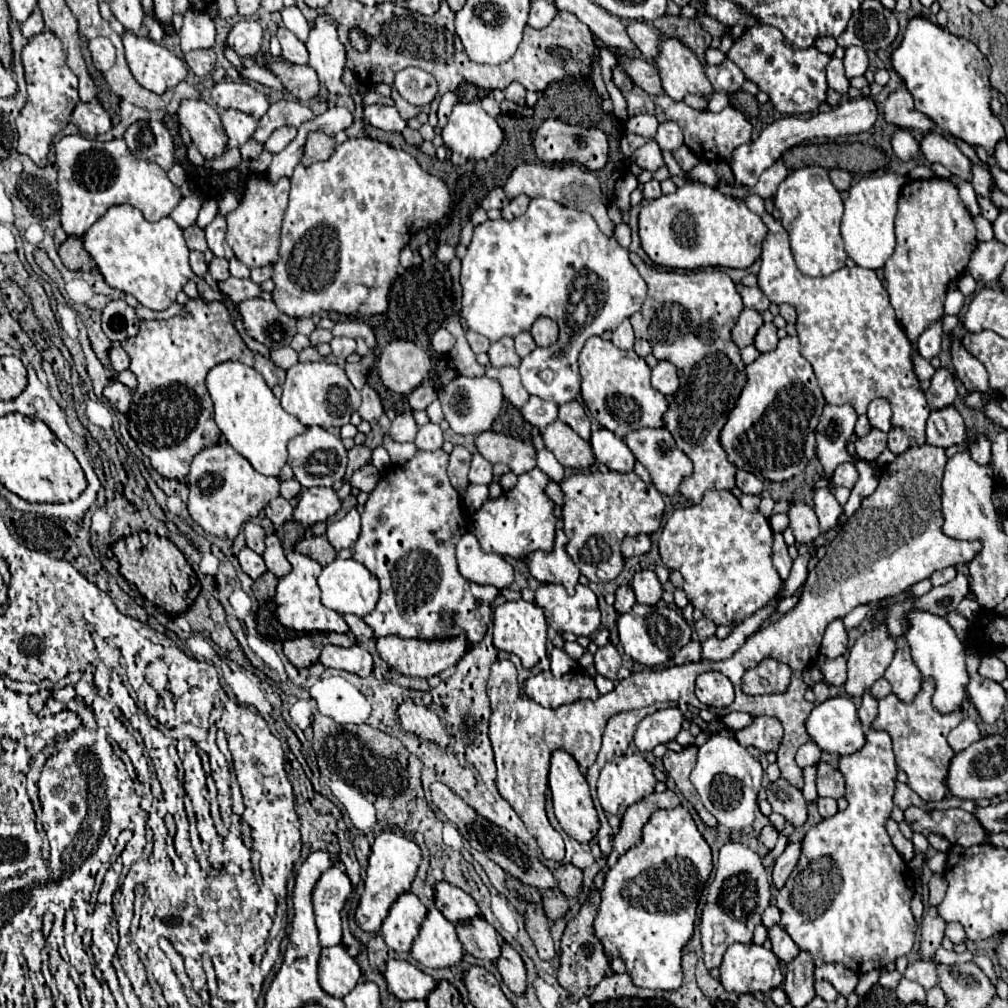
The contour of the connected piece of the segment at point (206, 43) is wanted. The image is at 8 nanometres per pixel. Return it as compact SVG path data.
M190 10L184 16L184 26L180 32L182 40L182 52L190 50L208 50L216 44L216 28L214 20L206 12L194 12Z

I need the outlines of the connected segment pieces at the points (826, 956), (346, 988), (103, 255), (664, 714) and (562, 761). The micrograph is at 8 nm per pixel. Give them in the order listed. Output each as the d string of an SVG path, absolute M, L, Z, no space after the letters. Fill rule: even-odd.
M870 730L866 744L852 756L838 758L838 770L846 780L848 808L832 818L822 820L802 840L802 856L792 870L786 886L776 898L776 906L782 910L780 926L792 936L800 950L814 954L814 964L840 962L852 972L866 974L880 970L896 958L908 954L914 946L918 924L910 912L910 900L914 896L914 878L908 864L896 852L890 836L884 828L894 808L892 796L896 788L896 762L892 752L892 740L886 732Z
M344 946L324 948L320 954L320 986L334 998L344 998L360 980L362 970Z
M120 204L112 206L90 230L82 236L86 252L96 260L98 270L104 280L126 294L132 294L142 306L150 310L166 310L174 304L176 294L182 286L193 280L200 295L208 301L224 302L221 294L216 293L190 270L188 246L182 236L182 228L172 218L162 218L158 222L148 222L140 210Z
M666 708L666 710L658 710L658 712L650 714L638 724L634 744L642 752L652 750L658 744L666 744L666 742L674 740L676 734L680 732L682 720L684 720L684 716L682 716L680 708Z
M556 750L552 754L550 764L552 764L550 766L550 792L552 792L552 802L554 802L554 814L556 814L562 830L578 842L590 842L598 834L600 822L598 822L598 814L596 814L596 808L590 798L588 782L584 778L584 774L580 772L580 766L564 750Z

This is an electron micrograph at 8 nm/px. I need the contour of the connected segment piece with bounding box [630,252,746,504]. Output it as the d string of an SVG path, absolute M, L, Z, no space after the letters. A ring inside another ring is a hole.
M634 252L630 262L648 286L642 308L632 314L634 334L650 342L658 360L668 360L678 370L680 388L664 414L664 426L694 466L692 474L682 480L680 494L698 504L708 490L732 490L736 486L738 468L728 460L720 444L720 432L746 386L746 366L740 358L740 348L730 336L744 302L736 284L720 270L690 274L656 270L646 266Z

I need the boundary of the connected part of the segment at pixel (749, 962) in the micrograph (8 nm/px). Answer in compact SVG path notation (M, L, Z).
M732 944L720 966L720 982L728 992L768 992L782 984L778 958L758 944Z

